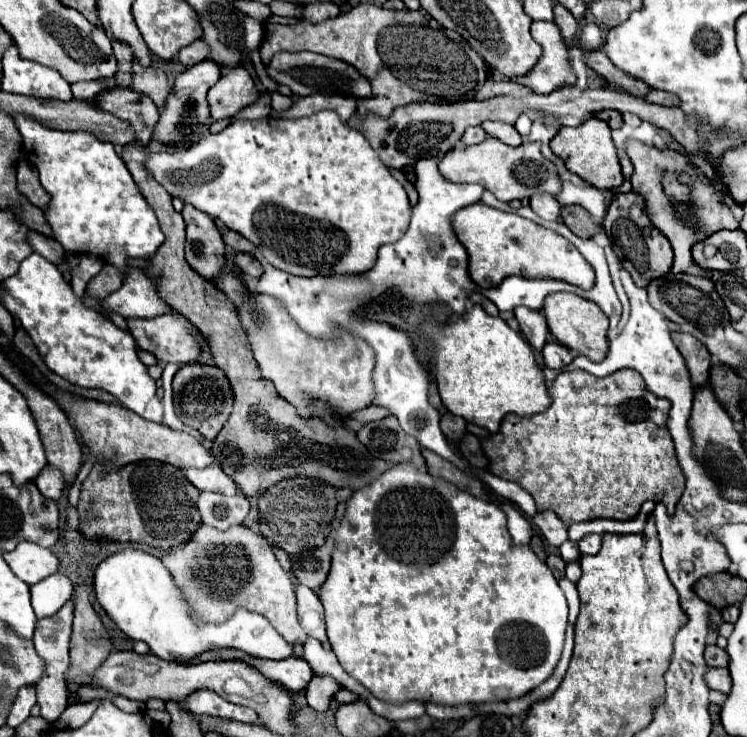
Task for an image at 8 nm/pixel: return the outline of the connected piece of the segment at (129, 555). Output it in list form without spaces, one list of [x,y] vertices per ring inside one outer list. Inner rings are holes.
[[[122,549],[98,565],[96,599],[100,607],[110,615],[110,619],[134,641],[144,641],[152,653],[166,661],[190,661],[212,647],[234,647],[252,657],[262,659],[282,659],[294,653],[294,647],[278,635],[278,631],[264,619],[246,609],[236,609],[236,613],[224,623],[196,623],[190,615],[190,605],[186,603],[180,589],[164,567],[164,563],[138,549]]]

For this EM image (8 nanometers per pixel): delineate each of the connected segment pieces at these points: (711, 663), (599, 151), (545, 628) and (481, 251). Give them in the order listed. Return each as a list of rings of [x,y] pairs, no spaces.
[[[716,645],[706,647],[704,657],[706,657],[708,667],[728,667],[728,653]]]
[[[588,117],[582,125],[578,127],[562,127],[556,137],[550,143],[552,151],[562,157],[566,161],[566,167],[580,175],[584,181],[588,181],[590,185],[598,187],[598,189],[618,189],[624,181],[622,177],[622,169],[620,169],[620,161],[616,155],[616,147],[612,143],[610,137],[610,127],[596,119],[596,117]]]
[[[398,463],[386,473],[382,473],[374,483],[358,489],[348,499],[348,509],[344,513],[342,525],[336,529],[330,575],[320,589],[320,601],[326,609],[328,639],[342,667],[354,679],[358,679],[372,695],[390,703],[404,703],[412,699],[440,705],[508,701],[526,695],[542,681],[546,681],[552,675],[560,659],[560,651],[564,647],[564,631],[568,621],[566,597],[560,591],[558,581],[554,579],[548,565],[542,563],[530,547],[512,545],[510,539],[512,537],[506,529],[506,513],[500,507],[476,499],[444,479],[420,473],[412,463]]]
[[[484,203],[460,209],[452,217],[452,229],[468,253],[468,275],[480,287],[496,287],[508,275],[560,279],[578,287],[594,285],[590,263],[562,235],[536,225],[516,213],[504,213]]]

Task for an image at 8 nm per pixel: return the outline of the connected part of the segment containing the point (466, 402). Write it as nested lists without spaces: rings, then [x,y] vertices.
[[[474,305],[474,309],[456,317],[456,321],[448,321],[444,325],[426,319],[422,333],[428,337],[430,345],[434,347],[434,355],[432,355],[434,357],[434,379],[438,383],[442,403],[452,415],[464,417],[468,423],[484,427],[490,433],[496,433],[500,431],[500,421],[506,413],[530,417],[550,407],[552,401],[548,395],[544,373],[536,365],[532,347],[524,341],[522,335],[510,329],[504,319],[488,315],[480,305]]]

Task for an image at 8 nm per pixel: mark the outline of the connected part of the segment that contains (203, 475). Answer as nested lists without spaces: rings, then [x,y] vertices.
[[[218,465],[204,467],[204,469],[188,469],[186,477],[200,491],[216,491],[222,495],[236,495],[238,493],[238,487],[232,481],[232,477],[228,477]]]

